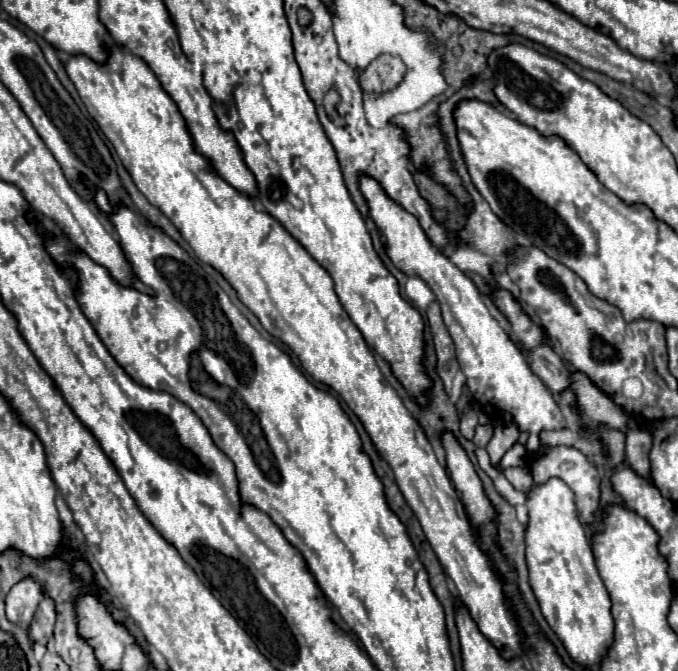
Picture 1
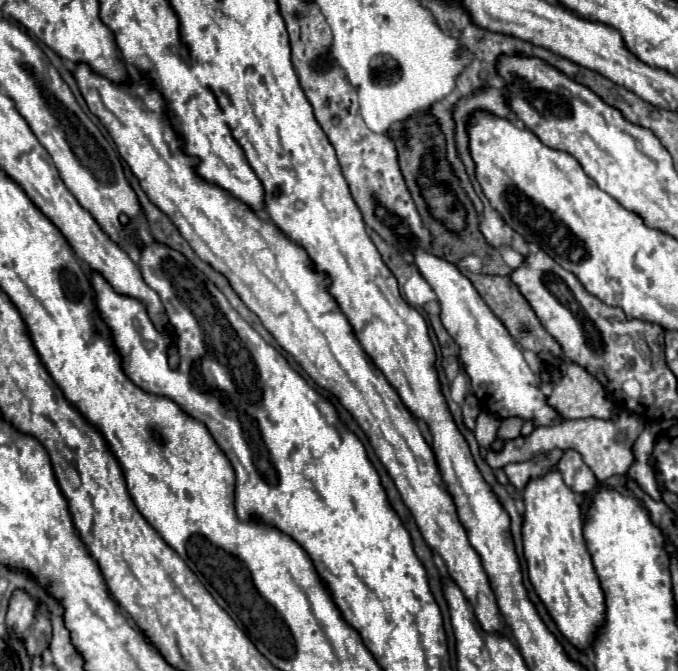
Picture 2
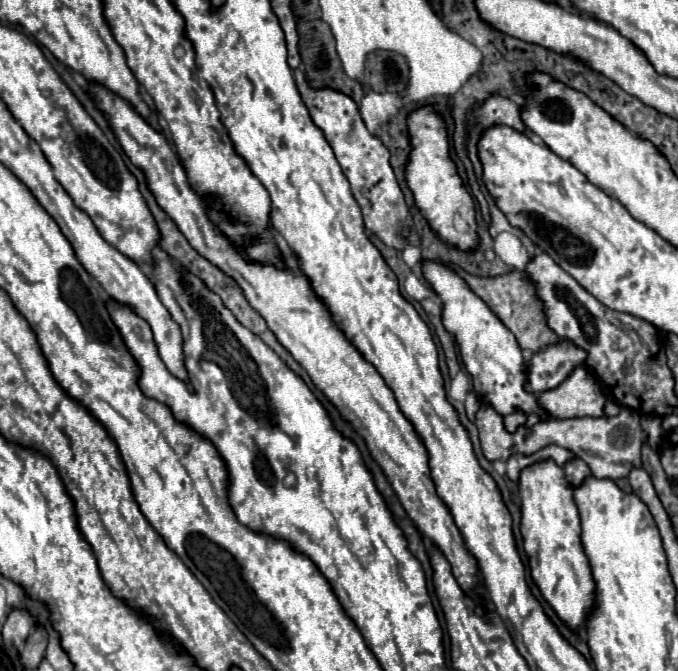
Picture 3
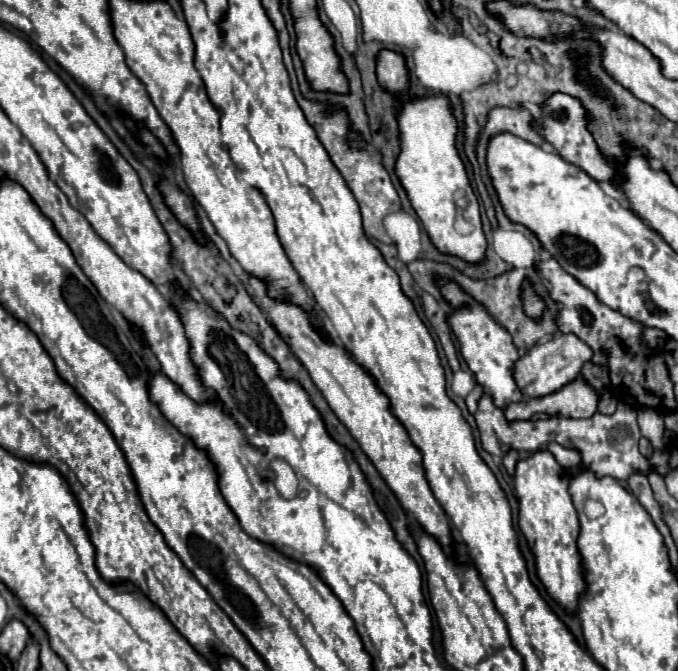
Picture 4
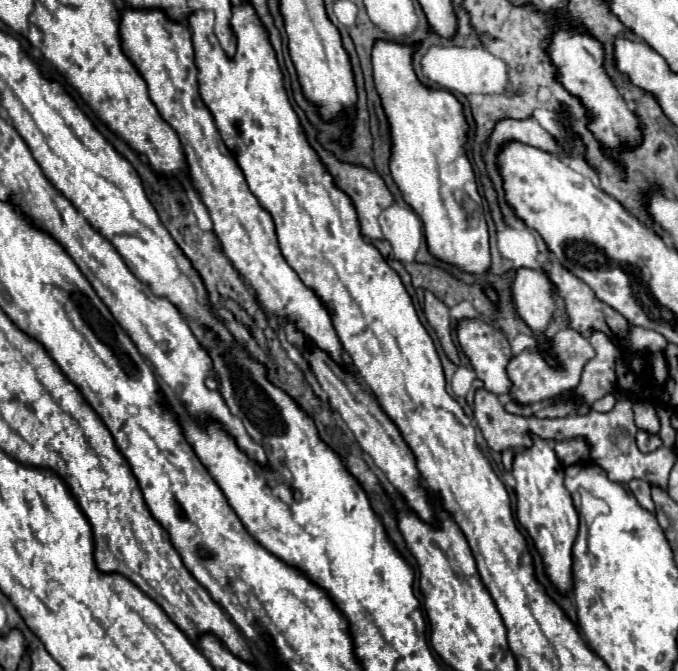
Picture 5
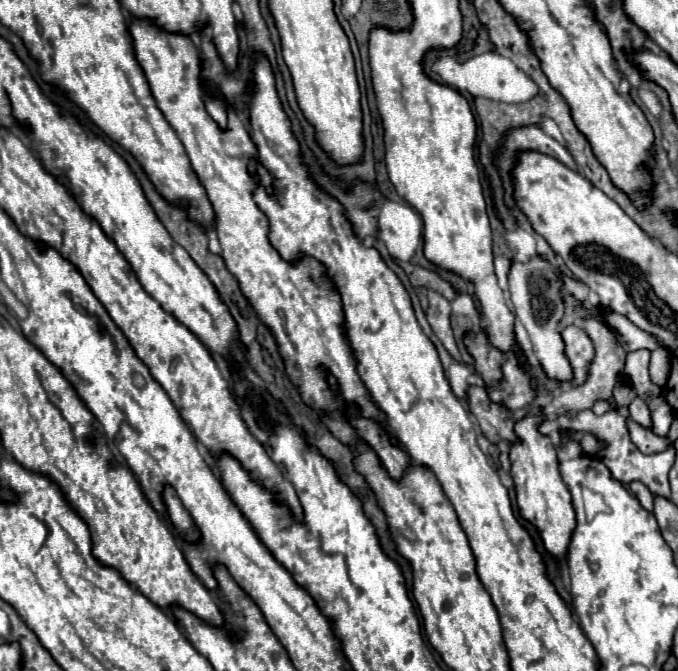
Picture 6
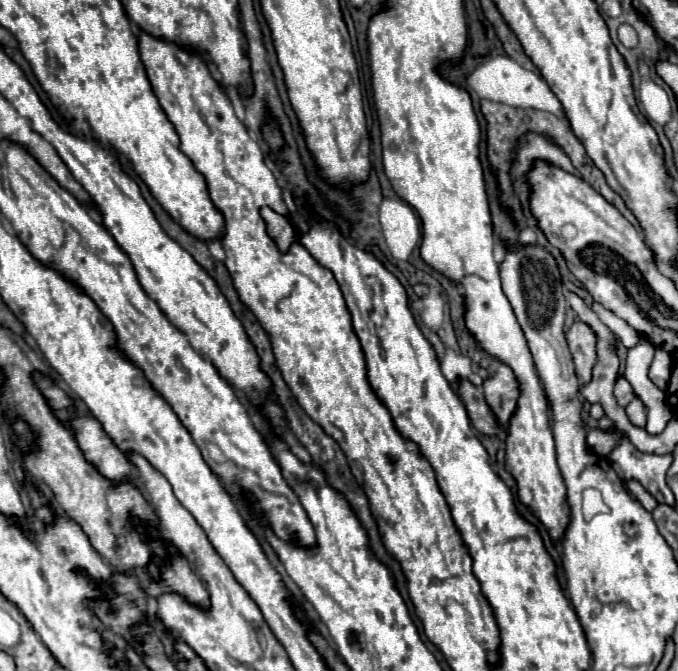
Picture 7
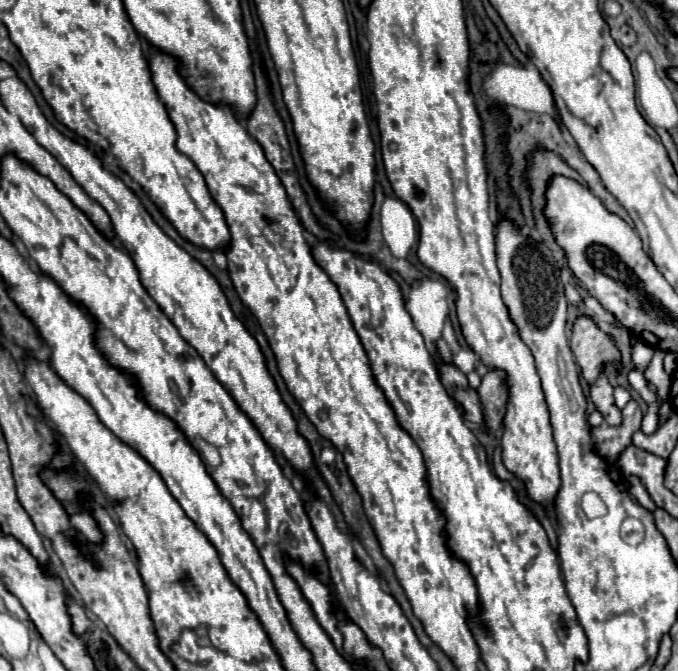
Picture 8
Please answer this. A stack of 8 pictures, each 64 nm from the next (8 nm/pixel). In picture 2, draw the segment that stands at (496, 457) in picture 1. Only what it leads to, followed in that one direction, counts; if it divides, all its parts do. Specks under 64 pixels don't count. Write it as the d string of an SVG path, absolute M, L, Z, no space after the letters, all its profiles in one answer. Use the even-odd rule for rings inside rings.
M506 418L500 424L500 432L498 432L498 440L492 444L494 450L500 450L504 440L512 440L516 436L520 436L520 428L522 428L522 420L520 418Z

